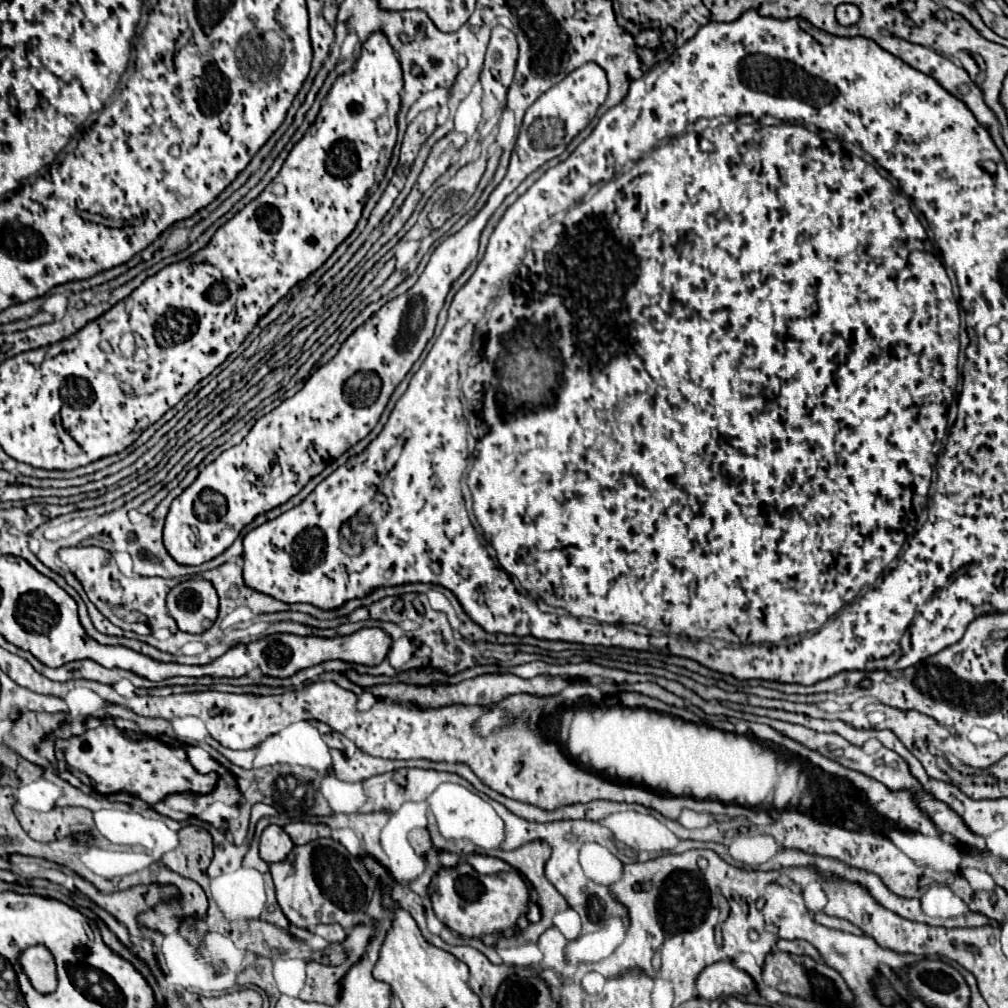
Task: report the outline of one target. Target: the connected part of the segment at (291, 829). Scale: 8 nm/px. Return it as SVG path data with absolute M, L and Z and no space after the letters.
M295 821L295 823L287 823L285 833L293 839L293 843L309 843L313 839L319 837L329 837L331 831L327 825L321 823L309 823L309 821Z

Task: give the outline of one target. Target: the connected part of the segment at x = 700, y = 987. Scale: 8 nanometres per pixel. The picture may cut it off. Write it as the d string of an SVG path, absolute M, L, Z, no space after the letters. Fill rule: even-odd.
M717 961L707 967L697 975L697 993L703 999L725 999L725 997L737 997L737 995L747 995L755 989L753 979L733 967L729 961Z

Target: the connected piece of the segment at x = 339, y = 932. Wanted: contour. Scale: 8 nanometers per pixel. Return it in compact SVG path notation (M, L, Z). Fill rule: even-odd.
M317 925L313 933L321 935L327 943L341 943L347 937L347 933L341 925Z

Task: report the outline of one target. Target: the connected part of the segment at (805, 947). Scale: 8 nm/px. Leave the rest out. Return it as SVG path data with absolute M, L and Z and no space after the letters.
M780 939L777 942L777 947L779 951L788 952L794 955L811 955L814 958L818 958L818 951L816 951L815 947L808 943L807 941L787 941L784 939Z

